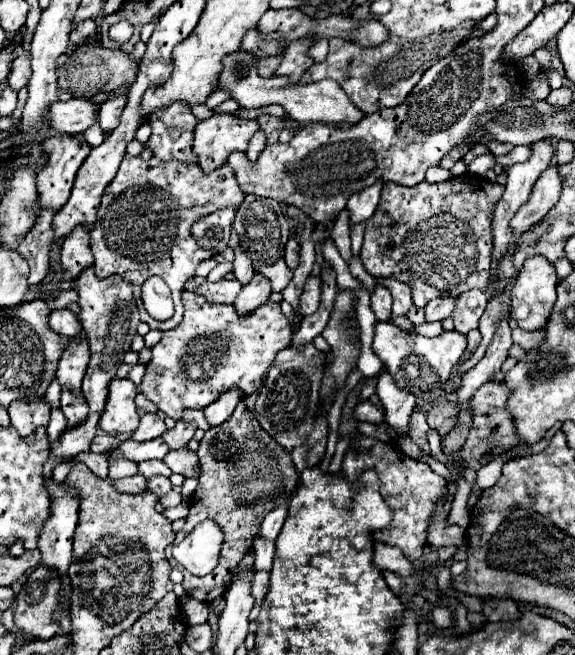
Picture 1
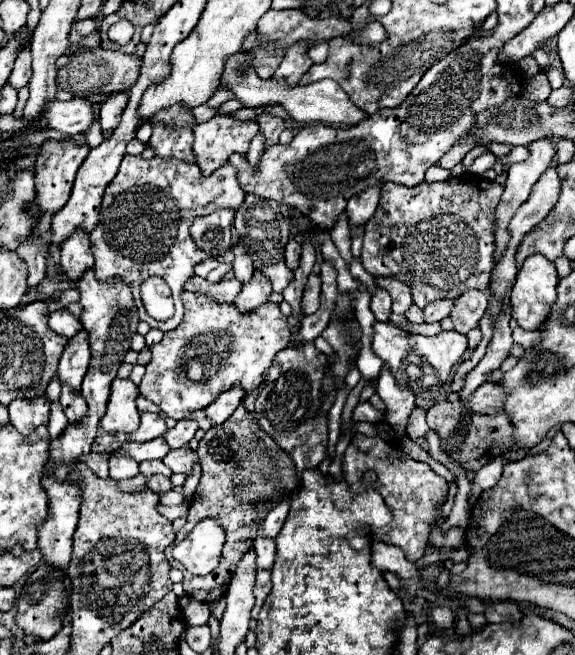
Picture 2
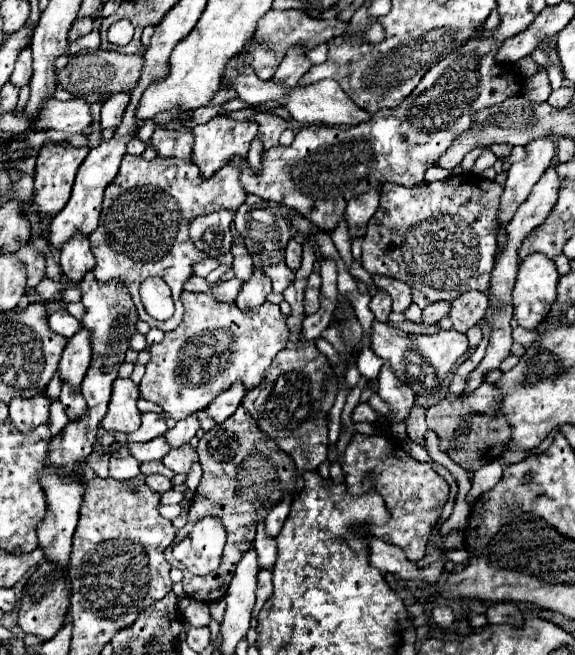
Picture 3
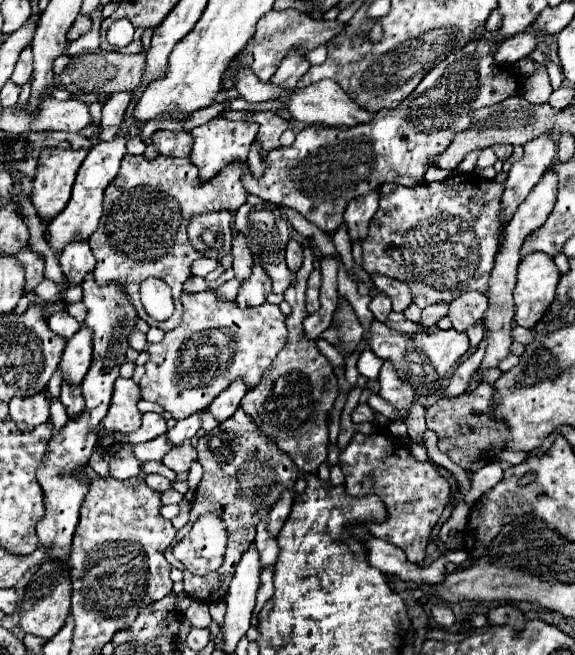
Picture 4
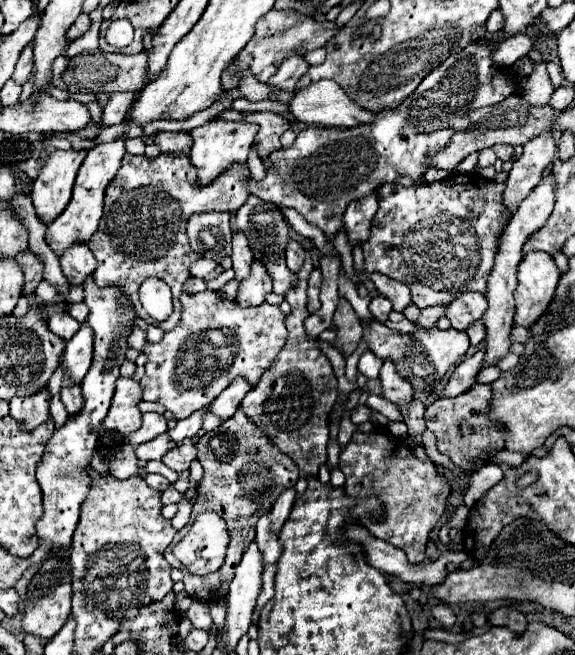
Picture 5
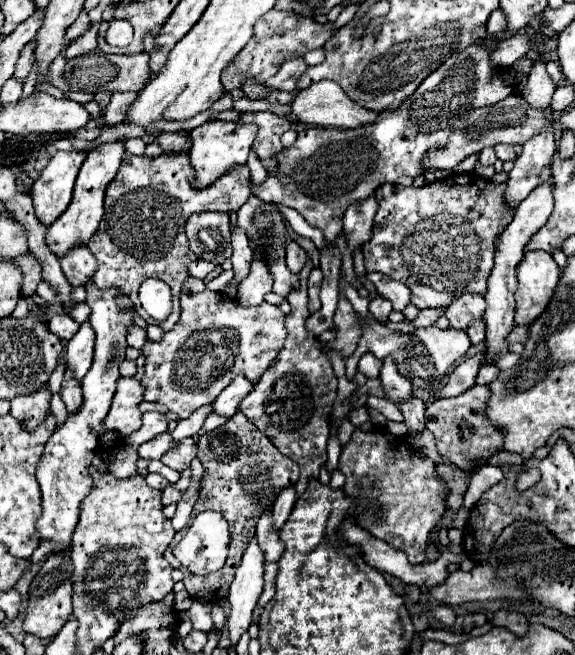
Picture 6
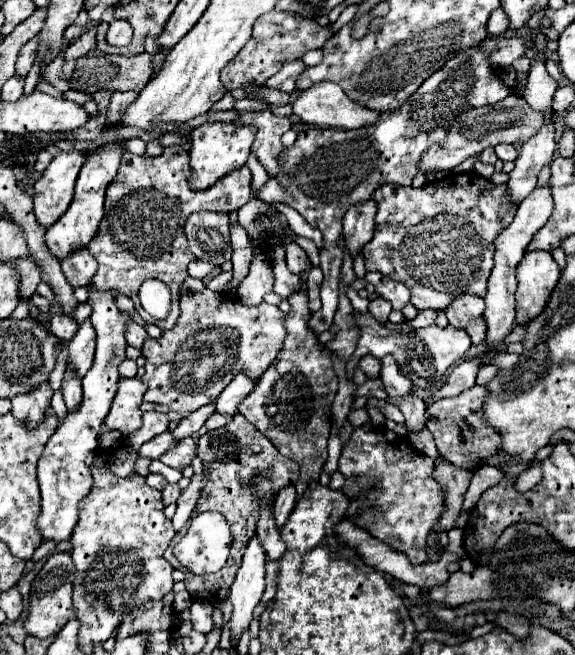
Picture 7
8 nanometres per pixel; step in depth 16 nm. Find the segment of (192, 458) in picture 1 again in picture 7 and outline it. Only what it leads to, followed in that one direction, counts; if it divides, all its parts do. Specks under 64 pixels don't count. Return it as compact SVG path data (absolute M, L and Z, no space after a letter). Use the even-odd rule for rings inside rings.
M188 438L188 440L180 440L172 450L168 450L160 458L160 462L164 462L170 468L184 470L186 466L190 466L190 462L192 462L194 456L196 456L196 442L192 438Z

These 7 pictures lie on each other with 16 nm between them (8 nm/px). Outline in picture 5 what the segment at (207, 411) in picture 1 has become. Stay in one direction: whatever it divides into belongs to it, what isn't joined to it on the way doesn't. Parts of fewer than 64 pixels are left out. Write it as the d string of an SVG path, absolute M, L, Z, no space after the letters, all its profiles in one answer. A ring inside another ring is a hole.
M234 380L212 404L210 404L210 412L214 416L218 416L220 420L228 420L240 406L240 400L246 396L248 392L248 384L244 384L244 380Z

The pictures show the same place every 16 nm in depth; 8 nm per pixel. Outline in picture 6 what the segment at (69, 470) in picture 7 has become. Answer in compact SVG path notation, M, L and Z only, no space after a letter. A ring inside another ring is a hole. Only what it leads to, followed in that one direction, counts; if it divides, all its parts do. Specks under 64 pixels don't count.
M90 280L84 284L86 288L86 304L90 306L88 322L96 332L96 348L94 348L94 362L88 370L88 374L82 380L82 392L84 392L84 406L76 416L68 414L66 422L56 428L52 438L46 442L46 450L38 462L38 484L42 488L42 516L36 522L36 530L40 534L42 542L56 542L58 546L68 546L72 542L72 532L78 524L78 512L80 502L84 496L88 496L92 488L92 478L88 474L94 450L98 446L98 436L102 430L102 420L106 418L112 396L116 392L116 380L120 378L118 366L124 362L124 352L128 348L126 334L128 328L134 324L134 310L132 308L120 308L118 298L122 296L118 288L106 288L100 290Z

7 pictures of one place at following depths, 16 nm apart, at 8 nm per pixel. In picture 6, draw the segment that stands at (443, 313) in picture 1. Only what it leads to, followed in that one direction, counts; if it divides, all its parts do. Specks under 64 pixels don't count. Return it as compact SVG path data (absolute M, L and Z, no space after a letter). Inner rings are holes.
M426 308L420 312L420 316L412 322L416 328L428 328L428 326L434 326L436 318L442 316L446 312L446 308Z

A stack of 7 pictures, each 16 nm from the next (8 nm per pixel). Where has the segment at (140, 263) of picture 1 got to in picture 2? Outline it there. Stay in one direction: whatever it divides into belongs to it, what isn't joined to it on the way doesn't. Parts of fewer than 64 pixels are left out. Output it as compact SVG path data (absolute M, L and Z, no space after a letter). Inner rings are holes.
M126 154L116 178L104 192L98 224L90 232L90 246L96 258L96 278L106 280L110 276L120 276L132 286L142 322L164 332L176 328L184 314L180 300L184 284L194 276L196 264L210 258L210 252L198 248L190 236L192 220L212 214L216 208L238 208L244 202L244 196L246 194L236 180L236 170L230 164L224 164L210 176L204 176L196 164L186 164L182 160L142 160L140 156ZM150 276L164 278L172 290L176 312L166 322L158 322L144 312L140 284Z

